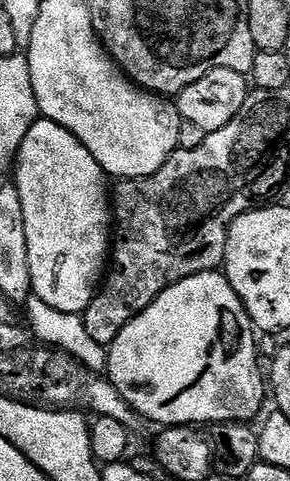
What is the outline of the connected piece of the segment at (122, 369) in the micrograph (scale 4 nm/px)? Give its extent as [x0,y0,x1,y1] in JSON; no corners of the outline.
[107,271,267,427]

